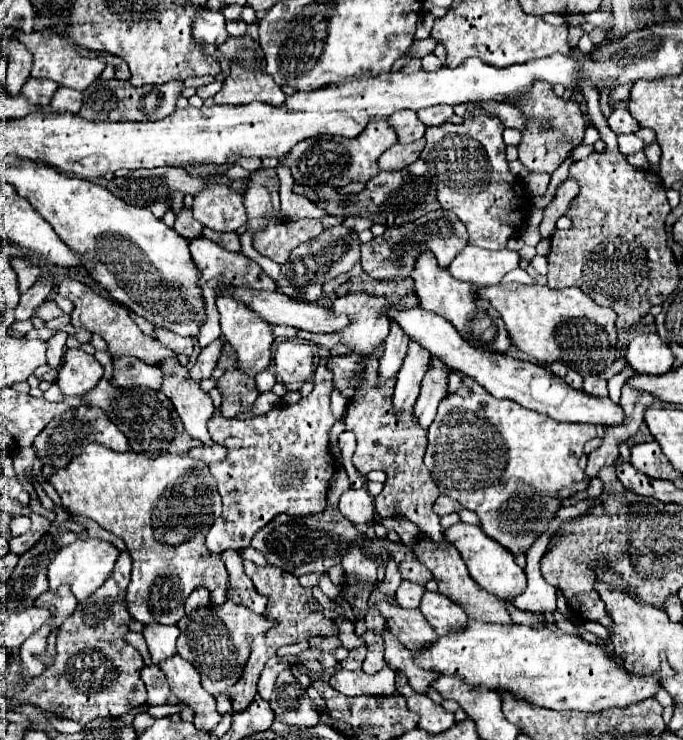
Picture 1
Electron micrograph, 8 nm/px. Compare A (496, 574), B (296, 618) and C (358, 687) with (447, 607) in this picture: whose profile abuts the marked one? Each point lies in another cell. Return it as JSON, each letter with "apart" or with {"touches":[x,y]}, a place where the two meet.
{"A":"apart","B":"apart","C":"apart"}

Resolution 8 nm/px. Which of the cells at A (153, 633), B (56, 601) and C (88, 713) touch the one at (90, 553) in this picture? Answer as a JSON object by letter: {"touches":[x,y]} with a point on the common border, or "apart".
{"A":"apart","B":{"touches":[69,588]},"C":{"touches":[103,581]}}

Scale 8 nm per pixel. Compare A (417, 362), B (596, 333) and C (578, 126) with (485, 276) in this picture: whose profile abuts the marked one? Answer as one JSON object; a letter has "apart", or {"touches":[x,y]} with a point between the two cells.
{"A":"apart","B":{"touches":[489,285]},"C":"apart"}

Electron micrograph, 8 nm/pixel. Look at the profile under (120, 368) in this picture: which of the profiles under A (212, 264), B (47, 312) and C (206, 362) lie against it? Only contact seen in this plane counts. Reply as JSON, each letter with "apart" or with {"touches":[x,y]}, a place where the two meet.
{"A":"apart","B":"apart","C":"apart"}

